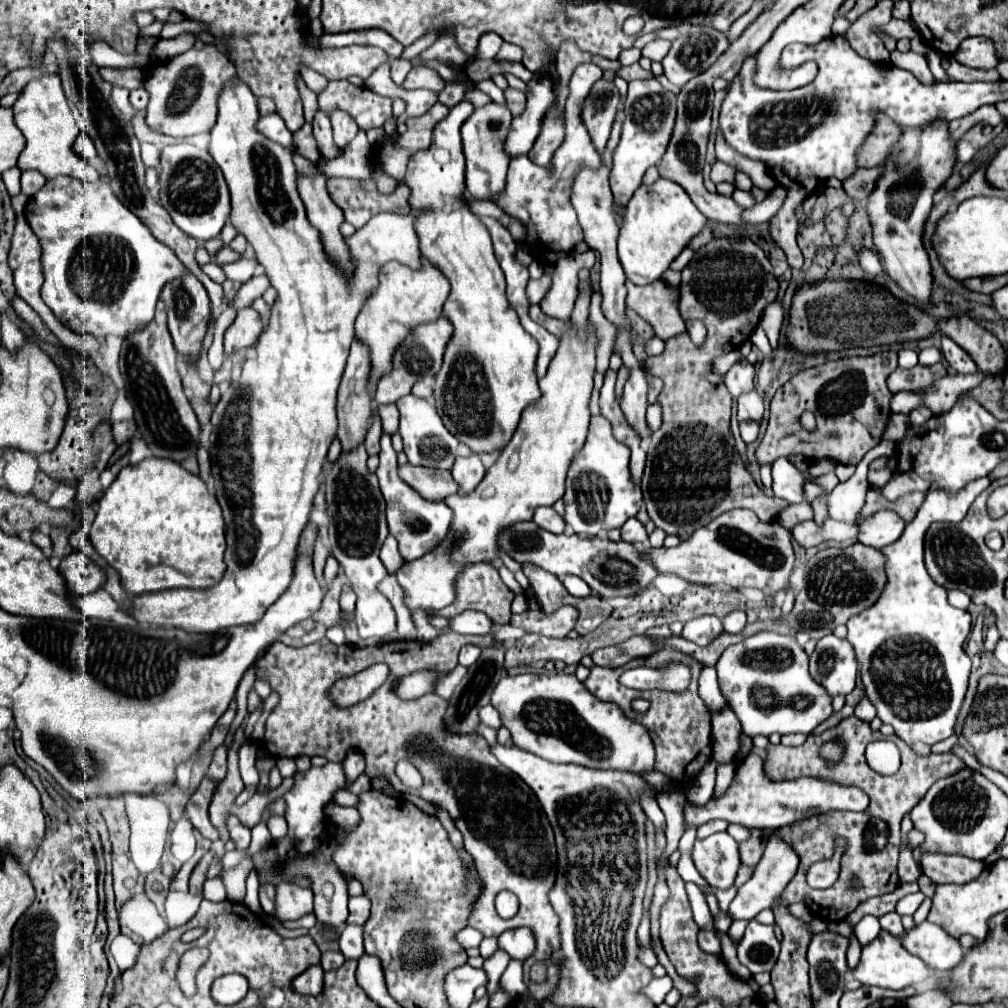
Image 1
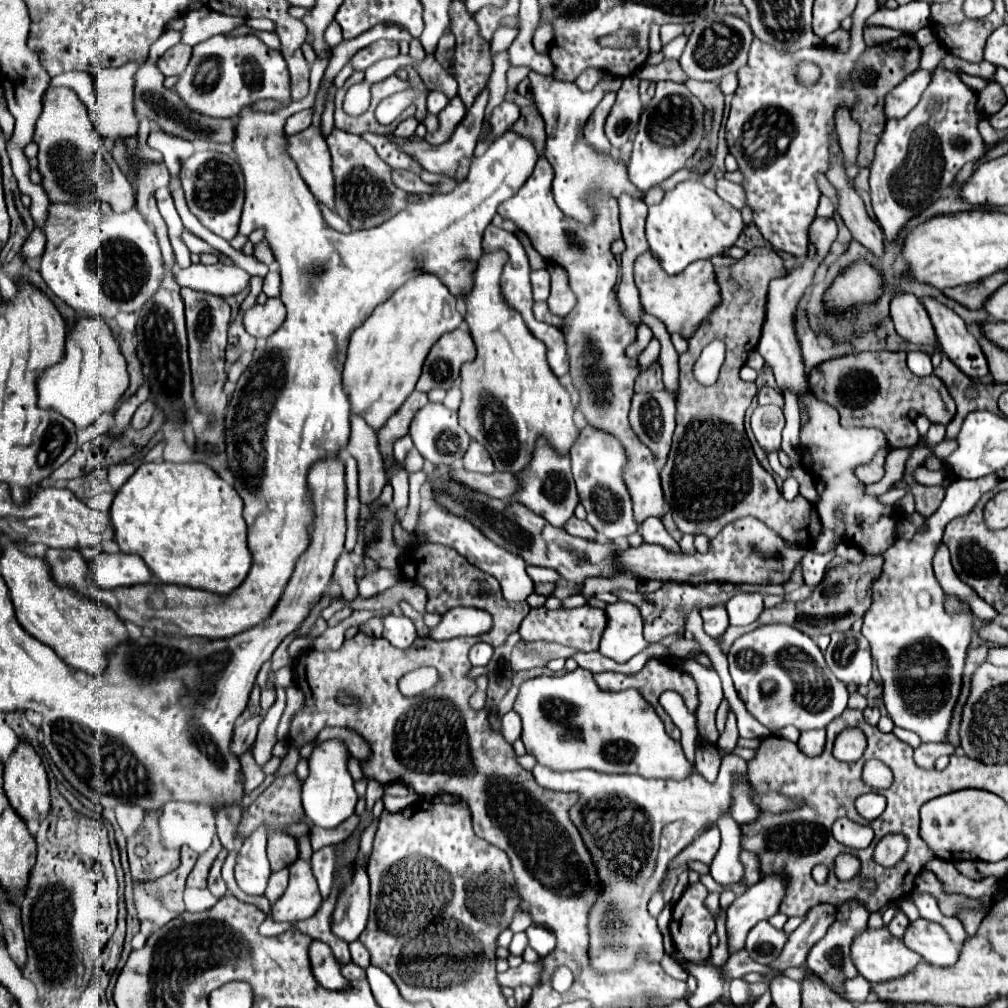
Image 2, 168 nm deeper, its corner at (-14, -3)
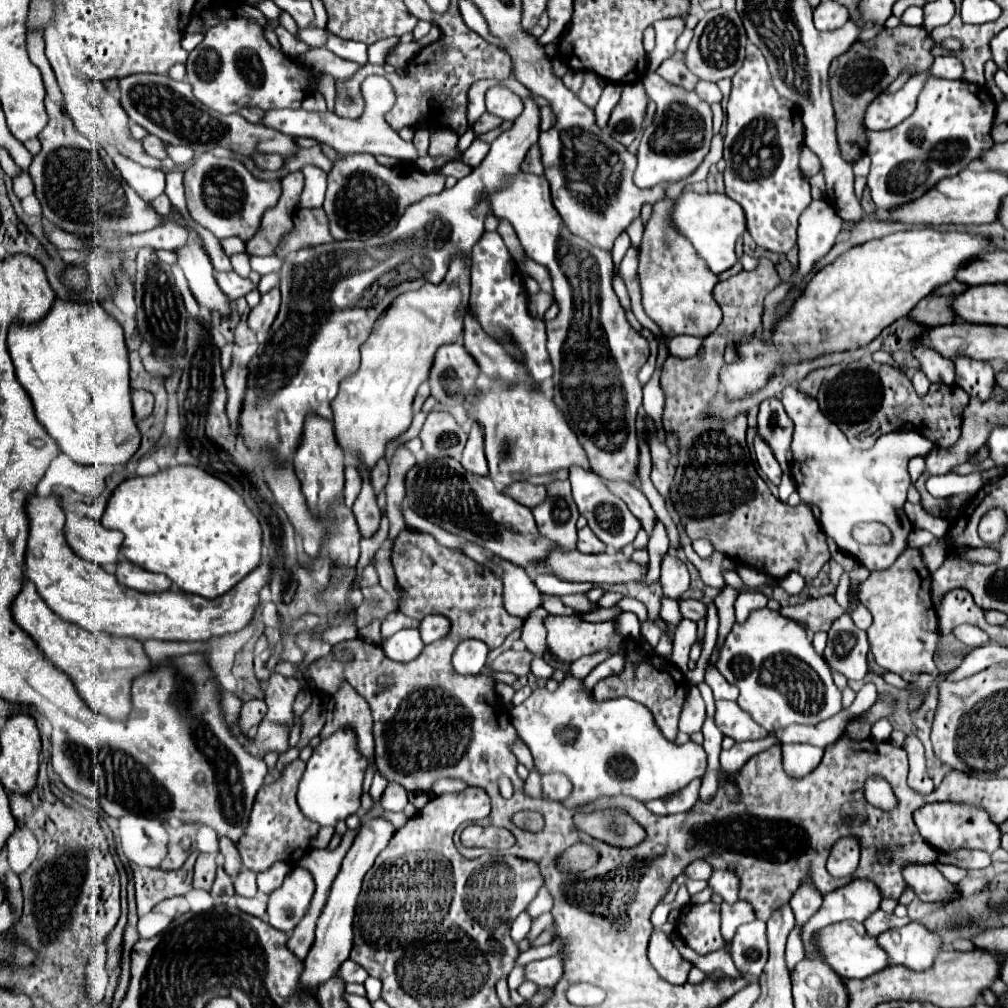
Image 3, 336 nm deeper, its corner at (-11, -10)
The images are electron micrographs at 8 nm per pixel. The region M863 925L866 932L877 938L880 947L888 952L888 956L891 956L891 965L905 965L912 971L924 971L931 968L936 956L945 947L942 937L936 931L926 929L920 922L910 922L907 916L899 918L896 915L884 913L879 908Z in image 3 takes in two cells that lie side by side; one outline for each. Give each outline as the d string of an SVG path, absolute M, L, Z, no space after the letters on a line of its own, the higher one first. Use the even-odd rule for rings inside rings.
M878 908L878 911L867 919L867 922L863 925L869 935L878 938L885 931L906 926L908 922L910 922L910 919L907 916L899 918L896 915L884 913Z
M920 922L885 931L878 936L880 947L891 956L891 965L905 965L912 971L928 970L944 949L942 937Z

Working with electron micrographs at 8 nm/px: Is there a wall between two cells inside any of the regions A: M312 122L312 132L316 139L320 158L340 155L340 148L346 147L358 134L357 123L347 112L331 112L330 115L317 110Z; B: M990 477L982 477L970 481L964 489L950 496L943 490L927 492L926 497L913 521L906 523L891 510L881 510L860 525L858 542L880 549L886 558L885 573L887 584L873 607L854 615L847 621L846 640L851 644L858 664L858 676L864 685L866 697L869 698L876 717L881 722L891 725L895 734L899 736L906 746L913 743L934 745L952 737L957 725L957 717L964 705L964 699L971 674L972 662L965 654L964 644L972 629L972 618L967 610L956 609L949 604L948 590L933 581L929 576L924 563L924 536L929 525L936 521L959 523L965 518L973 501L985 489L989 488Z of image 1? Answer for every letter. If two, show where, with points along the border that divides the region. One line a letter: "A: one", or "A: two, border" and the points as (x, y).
A: two, border (329, 115), (333, 141), (340, 147)
B: two, border (906, 523), (900, 536), (880, 550)

